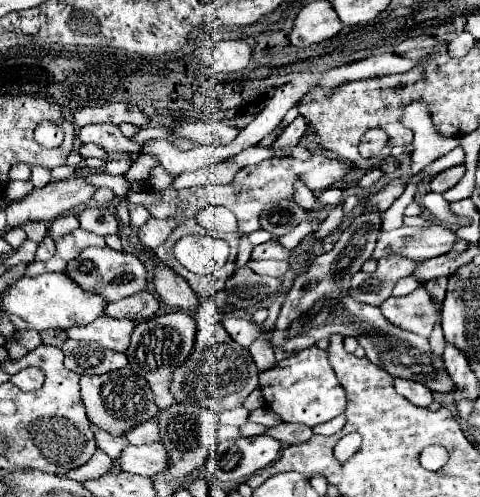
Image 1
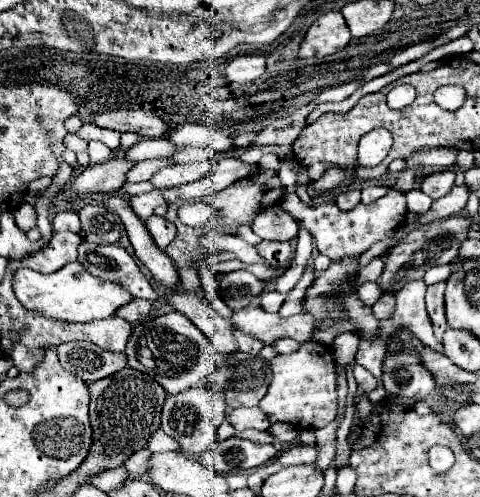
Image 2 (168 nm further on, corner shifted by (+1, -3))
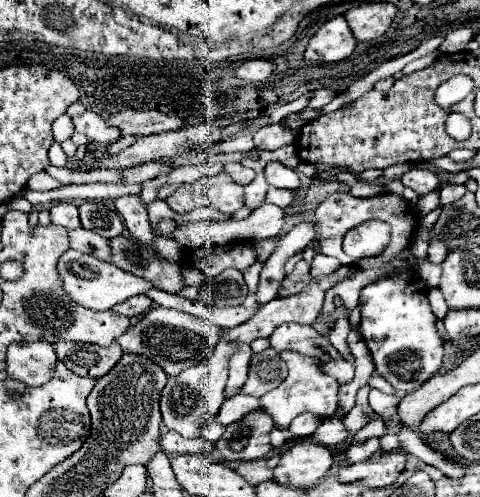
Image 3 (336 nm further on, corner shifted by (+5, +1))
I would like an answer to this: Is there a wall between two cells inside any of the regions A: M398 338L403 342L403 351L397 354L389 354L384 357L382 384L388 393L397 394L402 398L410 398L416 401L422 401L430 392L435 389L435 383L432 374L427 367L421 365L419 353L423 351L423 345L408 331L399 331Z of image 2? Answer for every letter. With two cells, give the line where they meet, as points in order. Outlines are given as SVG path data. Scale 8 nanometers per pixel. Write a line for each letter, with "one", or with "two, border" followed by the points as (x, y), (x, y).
A: one

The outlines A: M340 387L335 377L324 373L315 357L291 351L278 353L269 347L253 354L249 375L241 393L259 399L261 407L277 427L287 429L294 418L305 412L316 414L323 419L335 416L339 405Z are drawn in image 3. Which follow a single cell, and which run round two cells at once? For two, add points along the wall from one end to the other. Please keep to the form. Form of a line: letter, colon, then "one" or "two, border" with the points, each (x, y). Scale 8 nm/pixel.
A: two, border (280, 353), (279, 355), (287, 368), (286, 377), (276, 387), (273, 387), (258, 398)

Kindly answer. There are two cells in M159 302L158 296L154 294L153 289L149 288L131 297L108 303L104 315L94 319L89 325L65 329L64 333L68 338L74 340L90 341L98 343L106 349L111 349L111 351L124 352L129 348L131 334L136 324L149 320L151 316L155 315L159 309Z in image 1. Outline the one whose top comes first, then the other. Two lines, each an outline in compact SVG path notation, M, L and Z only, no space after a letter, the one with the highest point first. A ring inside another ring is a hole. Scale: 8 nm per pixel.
M149 288L131 297L107 304L104 314L115 319L130 319L134 324L149 320L159 309L158 296Z
M106 314L94 319L89 325L65 329L68 338L98 343L115 352L127 351L132 331L136 324L130 319L115 319Z

